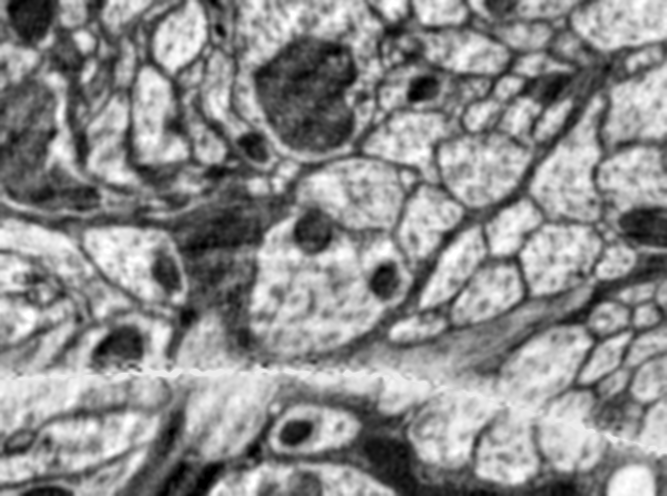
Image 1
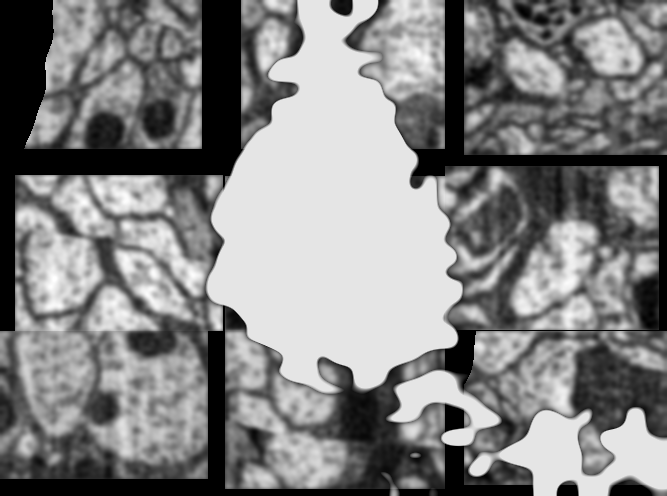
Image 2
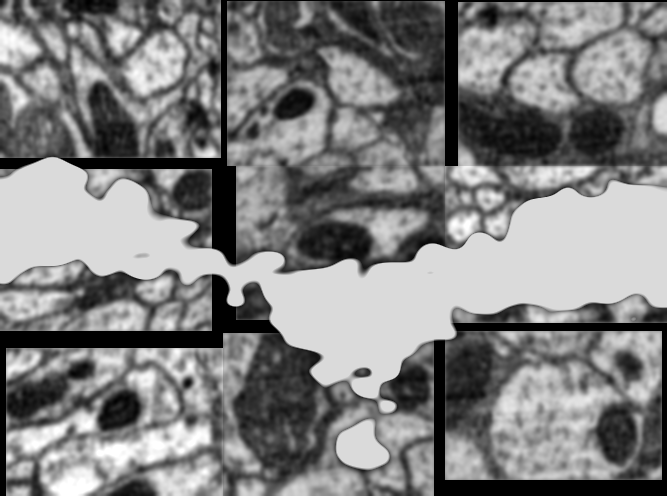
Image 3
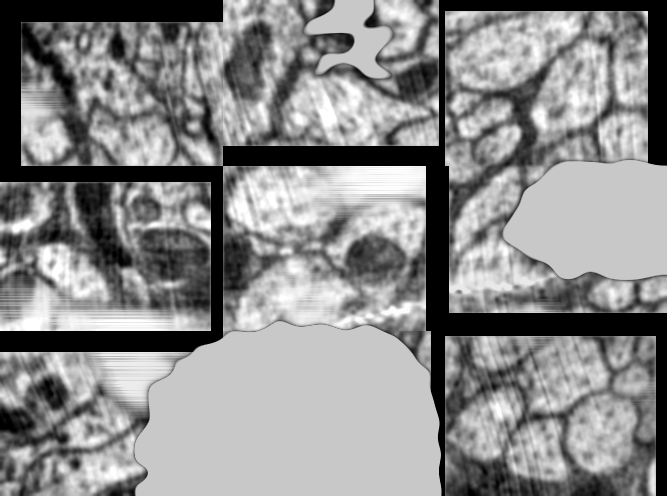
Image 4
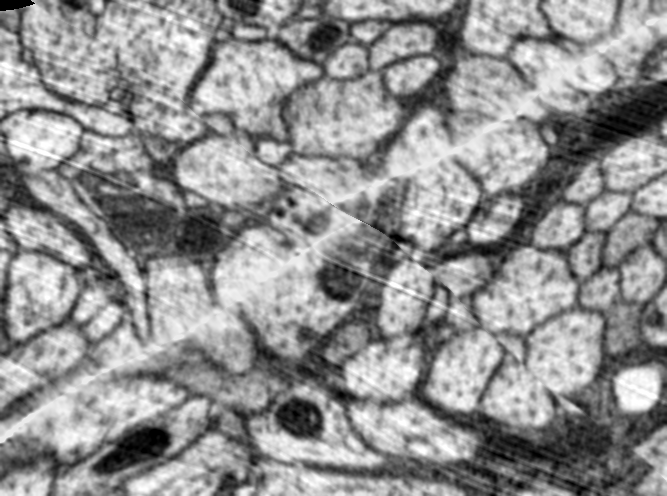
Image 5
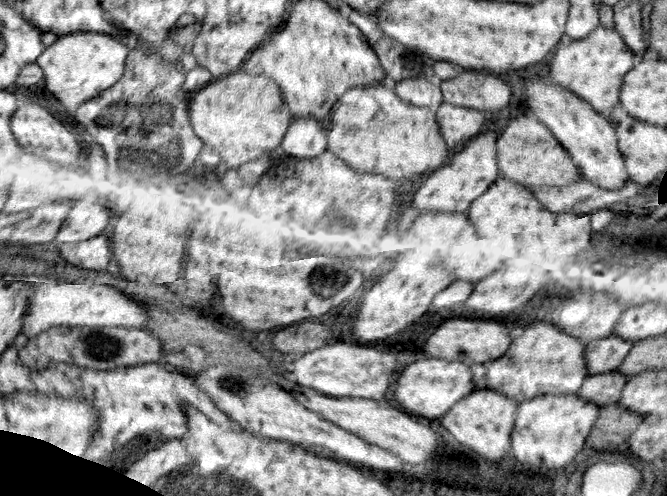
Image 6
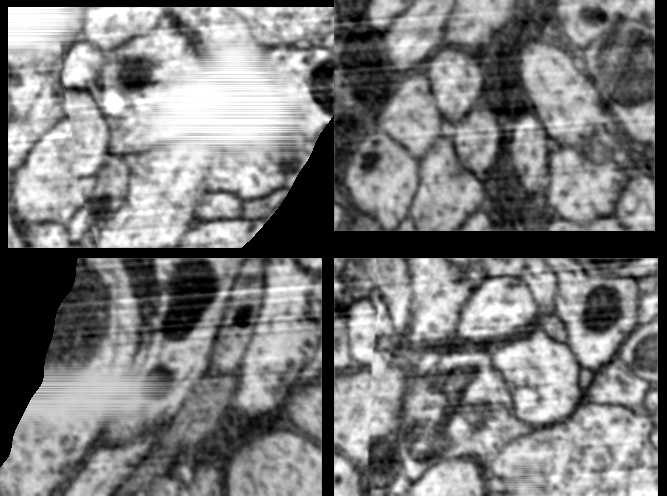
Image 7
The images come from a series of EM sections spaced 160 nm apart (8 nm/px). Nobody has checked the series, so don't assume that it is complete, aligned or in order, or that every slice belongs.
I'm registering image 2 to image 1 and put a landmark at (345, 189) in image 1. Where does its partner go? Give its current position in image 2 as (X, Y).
(62, 377)

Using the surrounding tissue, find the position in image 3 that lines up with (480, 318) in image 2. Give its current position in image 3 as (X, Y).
(314, 28)

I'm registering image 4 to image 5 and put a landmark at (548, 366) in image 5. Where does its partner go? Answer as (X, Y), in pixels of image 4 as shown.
(591, 438)

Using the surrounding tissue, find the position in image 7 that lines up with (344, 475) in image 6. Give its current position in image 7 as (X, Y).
(57, 479)

